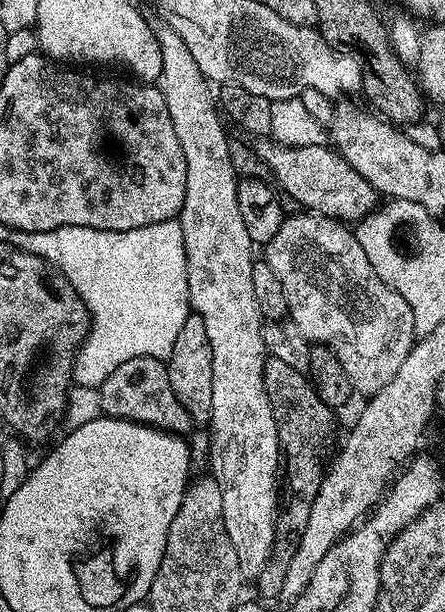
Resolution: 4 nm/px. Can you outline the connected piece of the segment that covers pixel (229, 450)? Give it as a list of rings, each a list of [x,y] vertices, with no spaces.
[[[162,23],[154,29],[154,37],[158,40],[160,47],[160,59],[162,60],[162,76],[160,78],[160,88],[164,99],[168,103],[168,115],[172,115],[172,127],[176,127],[176,139],[180,139],[180,147],[184,147],[184,159],[186,160],[186,170],[188,171],[188,183],[184,191],[184,203],[180,220],[182,223],[182,234],[184,235],[184,255],[186,256],[186,270],[188,271],[188,295],[190,296],[190,308],[193,312],[204,319],[204,328],[208,330],[208,343],[212,343],[212,415],[208,422],[210,429],[210,469],[215,483],[220,487],[220,499],[224,507],[224,527],[228,531],[228,539],[232,539],[232,547],[236,551],[236,559],[240,563],[240,571],[243,578],[257,579],[263,567],[268,563],[272,555],[274,538],[279,532],[278,528],[278,481],[280,485],[280,446],[278,443],[278,428],[274,412],[268,399],[268,391],[264,387],[264,363],[267,359],[267,351],[262,342],[262,327],[264,319],[256,307],[256,295],[252,288],[252,267],[256,260],[256,246],[250,240],[248,230],[244,228],[244,219],[240,216],[240,203],[236,203],[236,191],[240,177],[234,173],[232,162],[229,158],[229,143],[231,138],[226,135],[226,129],[222,126],[223,118],[220,116],[219,106],[216,104],[216,97],[210,94],[211,86],[206,77],[196,67],[196,59],[192,59],[192,51],[184,47],[184,39],[176,35],[176,31],[169,29]]]

